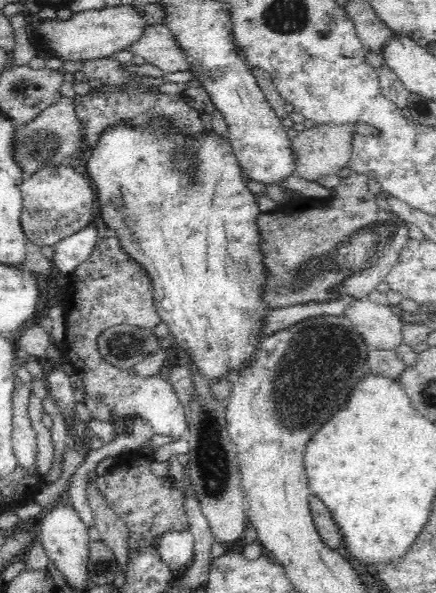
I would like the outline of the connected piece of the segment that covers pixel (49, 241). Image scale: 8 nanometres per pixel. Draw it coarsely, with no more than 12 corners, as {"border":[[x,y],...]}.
{"border":[[69,165],[20,184],[27,240],[54,246],[89,226],[93,188]]}

